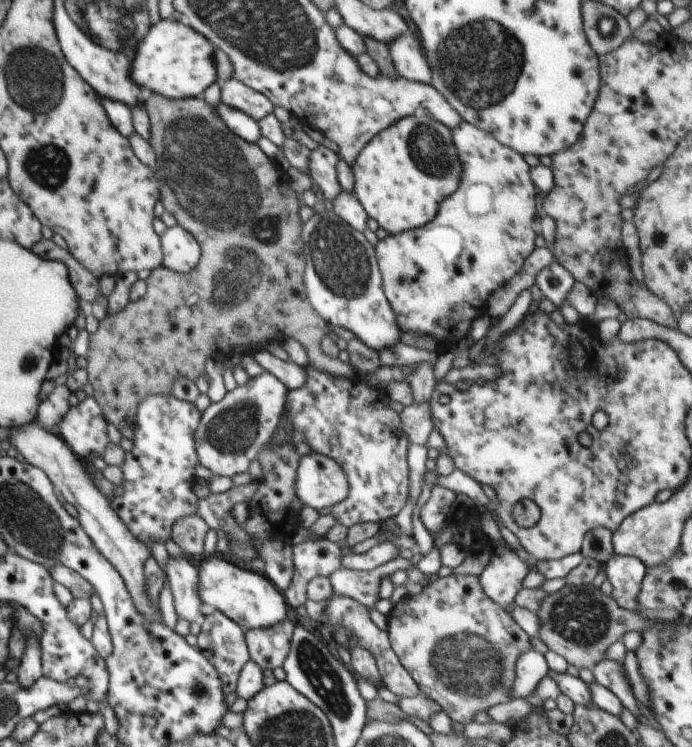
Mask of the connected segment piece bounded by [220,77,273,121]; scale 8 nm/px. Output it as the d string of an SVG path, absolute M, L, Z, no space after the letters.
M231 79L220 83L221 102L230 108L242 111L254 120L268 116L273 112L273 104L257 90L246 86L241 80Z

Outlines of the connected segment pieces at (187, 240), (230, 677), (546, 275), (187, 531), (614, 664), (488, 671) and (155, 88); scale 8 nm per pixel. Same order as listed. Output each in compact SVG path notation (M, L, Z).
M176 224L168 227L160 238L163 252L162 266L182 274L198 266L201 246L190 231Z
M216 611L206 615L201 623L201 631L197 635L197 648L205 655L206 660L216 668L218 676L222 681L225 694L236 692L237 680L243 666L251 660L249 650L245 641L245 631L236 622L230 620L223 612Z
M554 260L538 273L535 284L542 291L545 302L559 307L567 300L576 281L567 268Z
M196 512L174 522L171 537L188 558L198 560L204 556L204 538L209 529L204 519Z
M604 658L604 660L600 660L600 662L594 666L592 675L594 675L597 683L618 696L624 708L627 708L636 718L641 716L637 699L626 677L623 665L619 664L616 660Z
M454 572L451 575L440 577L433 583L424 586L422 592L416 591L414 593L408 593L402 600L399 600L388 614L387 633L394 652L398 655L398 658L401 660L406 670L415 678L415 681L421 688L421 692L435 702L438 709L447 713L454 722L460 722L460 724L464 725L472 722L478 712L487 712L492 706L496 706L496 704L500 704L501 702L506 703L513 699L514 689L512 689L512 686L515 682L516 661L522 653L533 650L529 634L518 626L518 623L505 608L496 604L484 592L480 584L479 576L457 575Z
M162 19L159 23L151 25L146 36L137 43L135 59L131 68L131 77L141 87L149 88L152 93L161 94L166 99L183 99L202 97L208 86L218 82L215 65L215 46L197 30L183 25L173 19Z

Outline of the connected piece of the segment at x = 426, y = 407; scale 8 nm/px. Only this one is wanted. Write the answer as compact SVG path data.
M430 402L406 405L399 417L401 418L402 430L406 433L409 442L425 446L430 432L435 428Z

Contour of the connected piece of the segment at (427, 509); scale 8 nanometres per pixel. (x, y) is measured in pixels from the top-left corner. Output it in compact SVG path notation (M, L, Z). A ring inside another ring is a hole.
M434 485L431 496L422 507L420 516L424 526L432 533L442 531L445 528L447 515L451 512L451 506L456 498L456 493L440 485Z

